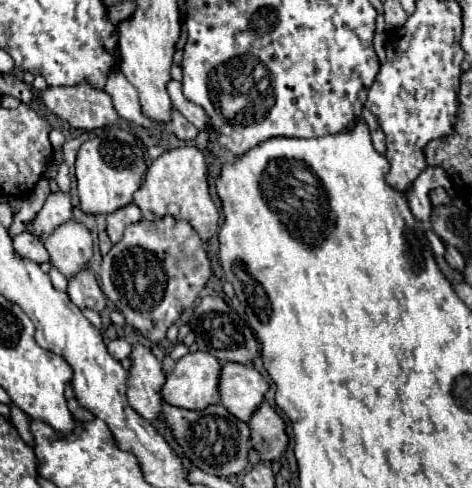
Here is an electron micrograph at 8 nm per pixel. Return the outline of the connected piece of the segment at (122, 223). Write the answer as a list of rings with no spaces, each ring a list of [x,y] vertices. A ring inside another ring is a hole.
[[[129,204],[125,208],[119,208],[117,212],[109,214],[107,216],[106,232],[111,238],[113,244],[117,244],[123,236],[123,230],[135,222],[139,222],[143,216],[141,216],[141,210],[135,206],[135,204]]]

